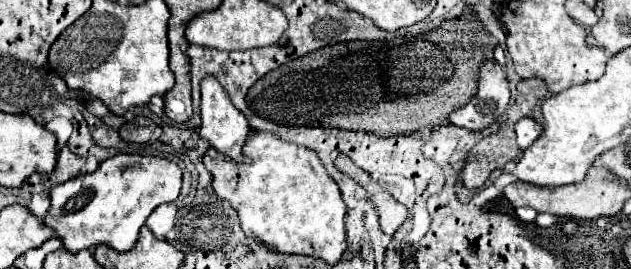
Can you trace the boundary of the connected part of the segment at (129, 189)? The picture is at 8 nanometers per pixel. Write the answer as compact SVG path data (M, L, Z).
M115 155L103 161L93 173L55 185L49 193L51 207L43 223L55 231L55 237L61 239L63 247L71 253L93 245L129 251L151 211L157 205L175 201L179 191L181 169L173 161L149 155Z

